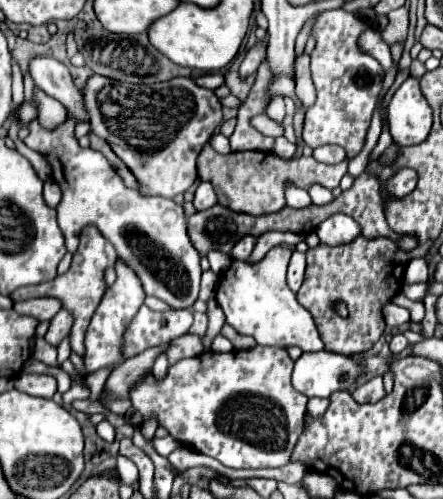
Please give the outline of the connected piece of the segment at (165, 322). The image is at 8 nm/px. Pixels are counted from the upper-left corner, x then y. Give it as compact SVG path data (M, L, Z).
M145 304L135 314L133 322L125 328L123 338L123 354L125 358L133 358L141 354L141 350L159 346L163 342L171 342L189 332L193 324L191 310L167 310L153 312Z

